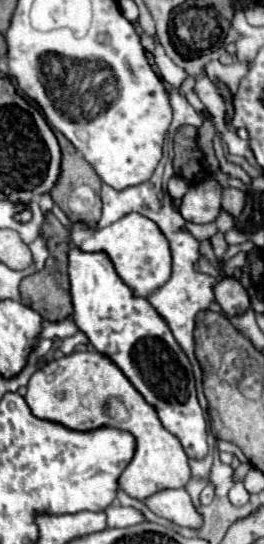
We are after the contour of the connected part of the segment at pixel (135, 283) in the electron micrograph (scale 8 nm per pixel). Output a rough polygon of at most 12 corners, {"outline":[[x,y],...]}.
{"outline":[[128,213],[94,231],[84,251],[104,251],[118,277],[148,297],[170,279],[160,227]]}

